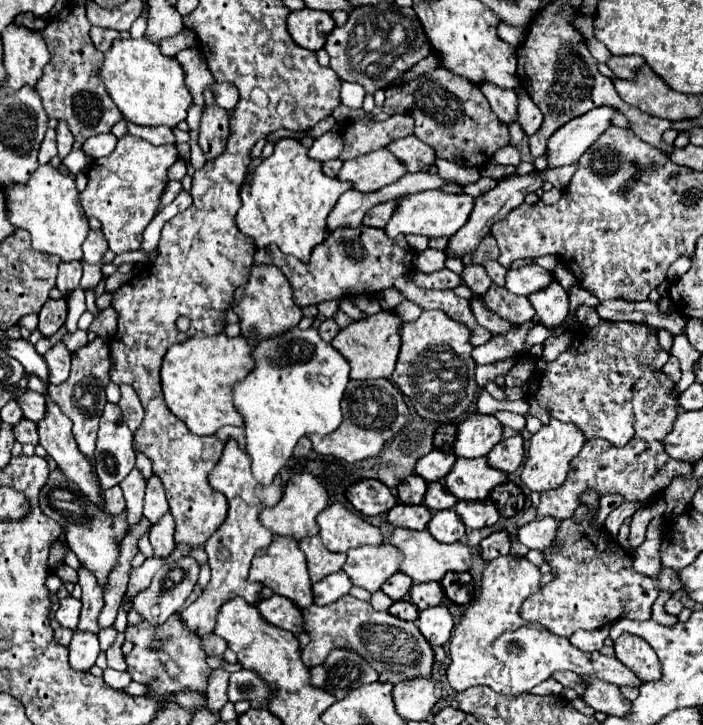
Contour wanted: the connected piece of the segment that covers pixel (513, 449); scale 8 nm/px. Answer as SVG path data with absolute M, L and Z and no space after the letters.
M511 436L507 440L501 440L489 454L487 454L487 462L489 466L511 474L519 468L519 464L523 462L523 438L521 436Z

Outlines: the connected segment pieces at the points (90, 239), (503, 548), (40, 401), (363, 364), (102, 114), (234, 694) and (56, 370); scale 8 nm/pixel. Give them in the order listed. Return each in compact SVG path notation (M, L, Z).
M89 230L87 240L83 242L83 258L89 264L99 264L103 254L107 252L107 240L101 230Z
M499 530L499 532L493 532L491 536L483 538L479 546L481 546L479 556L483 560L493 560L493 558L503 556L503 554L509 552L509 536L507 536L507 532Z
M25 390L21 396L15 398L17 404L21 406L21 412L27 420L31 422L39 422L45 416L45 398L39 396L37 392Z
M381 310L375 316L367 316L363 320L357 320L353 324L349 324L347 328L343 328L333 340L331 346L337 348L337 352L341 352L345 356L345 360L351 366L351 378L355 380L367 380L367 378L389 378L393 374L395 362L397 362L397 354L399 354L399 346L401 346L401 336L399 336L399 326L403 322L387 312Z
M67 4L55 16L55 20L47 24L41 34L49 46L51 60L47 68L43 68L43 76L35 84L47 116L65 120L77 142L85 142L91 136L111 132L113 124L121 120L119 110L115 108L99 80L99 66L103 64L103 54L95 50L89 38L89 28L91 24L85 18L85 8L77 4Z
M239 670L233 672L229 678L229 688L227 688L227 698L229 702L239 702L247 698L249 702L263 704L273 696L273 690L267 682L263 682L255 672L251 670Z
M57 342L43 356L43 360L47 360L47 366L51 368L51 384L61 384L67 380L69 368L71 368L71 354L67 352L67 348L61 342Z

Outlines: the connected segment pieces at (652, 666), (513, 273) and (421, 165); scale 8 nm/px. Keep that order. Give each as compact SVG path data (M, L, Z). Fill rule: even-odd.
M623 634L615 640L617 660L629 662L629 668L642 682L655 682L661 678L661 664L653 648L639 636Z
M531 264L531 266L523 266L523 268L511 268L507 270L507 276L505 276L505 288L513 294L523 294L523 296L529 296L537 290L543 290L551 284L553 276L551 272L543 270L541 266L537 264Z
M413 134L399 138L387 144L387 150L407 166L407 172L421 172L429 170L435 164L435 150L429 148L425 142L417 140Z

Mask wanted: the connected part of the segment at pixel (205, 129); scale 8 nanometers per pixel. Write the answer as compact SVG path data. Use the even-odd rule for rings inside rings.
M217 104L205 106L201 124L199 124L199 146L205 152L207 160L217 158L227 144L229 136L229 112Z

